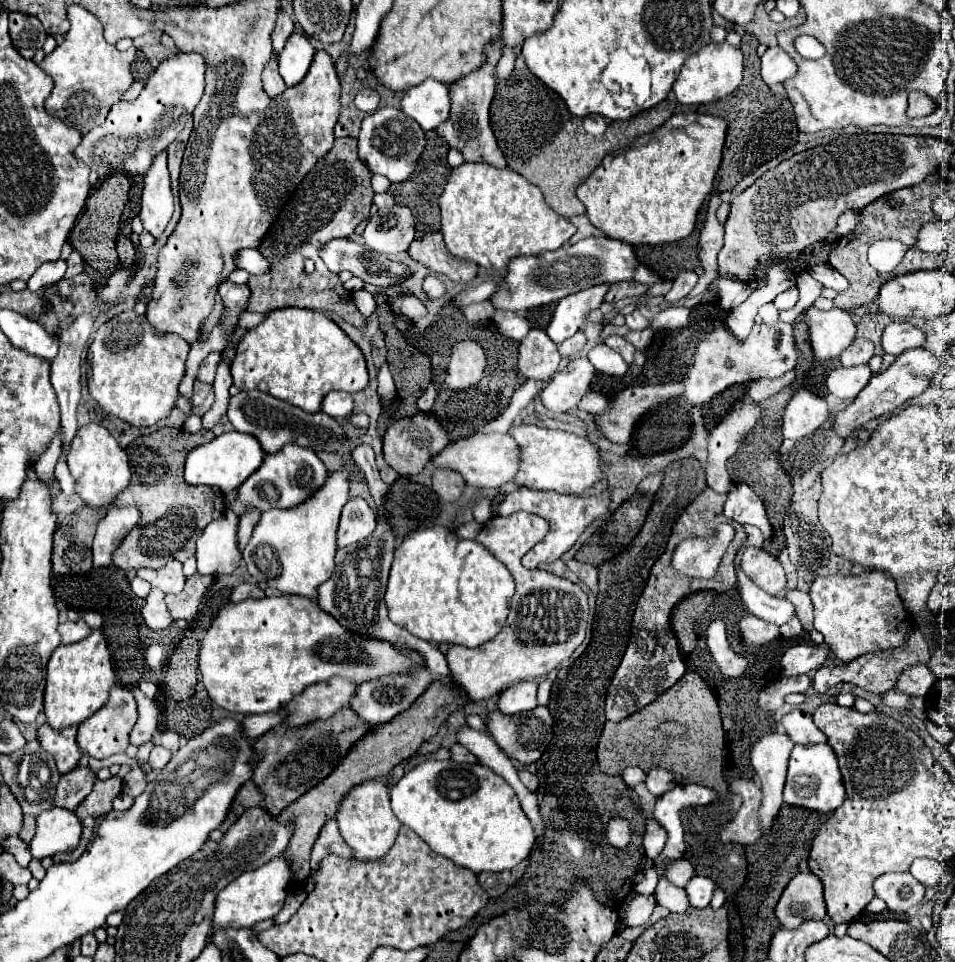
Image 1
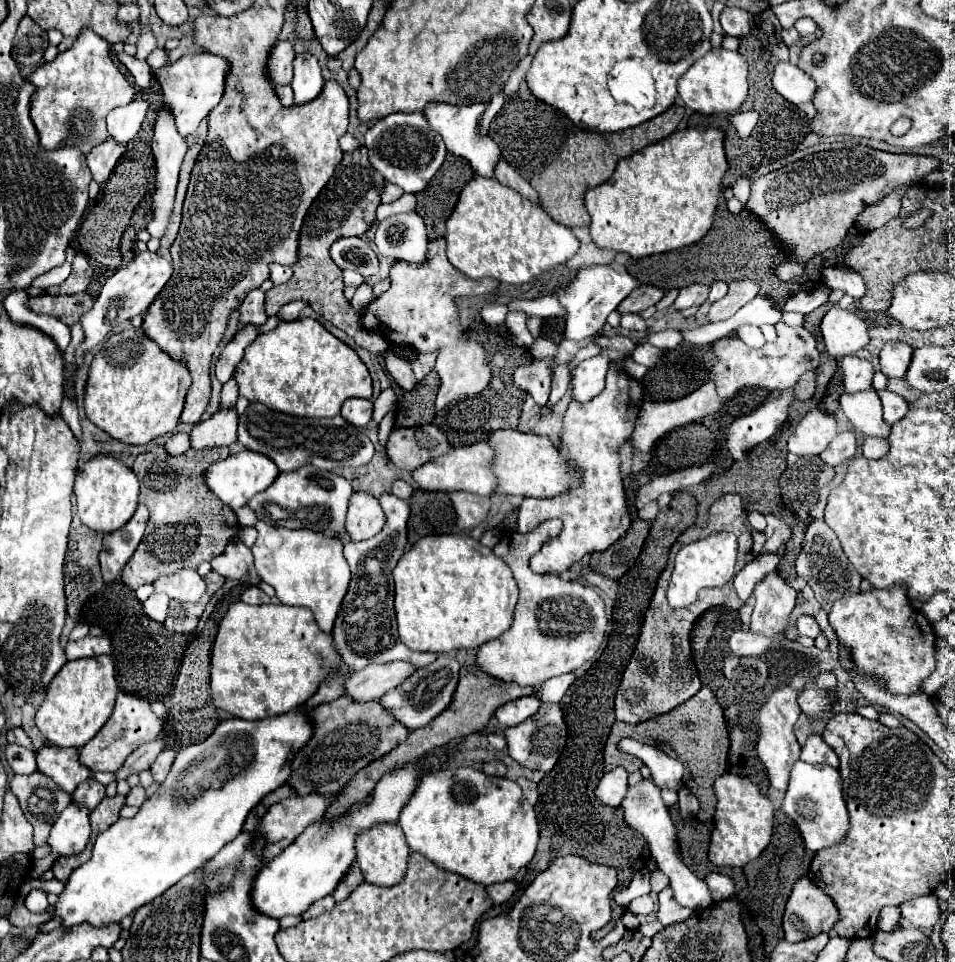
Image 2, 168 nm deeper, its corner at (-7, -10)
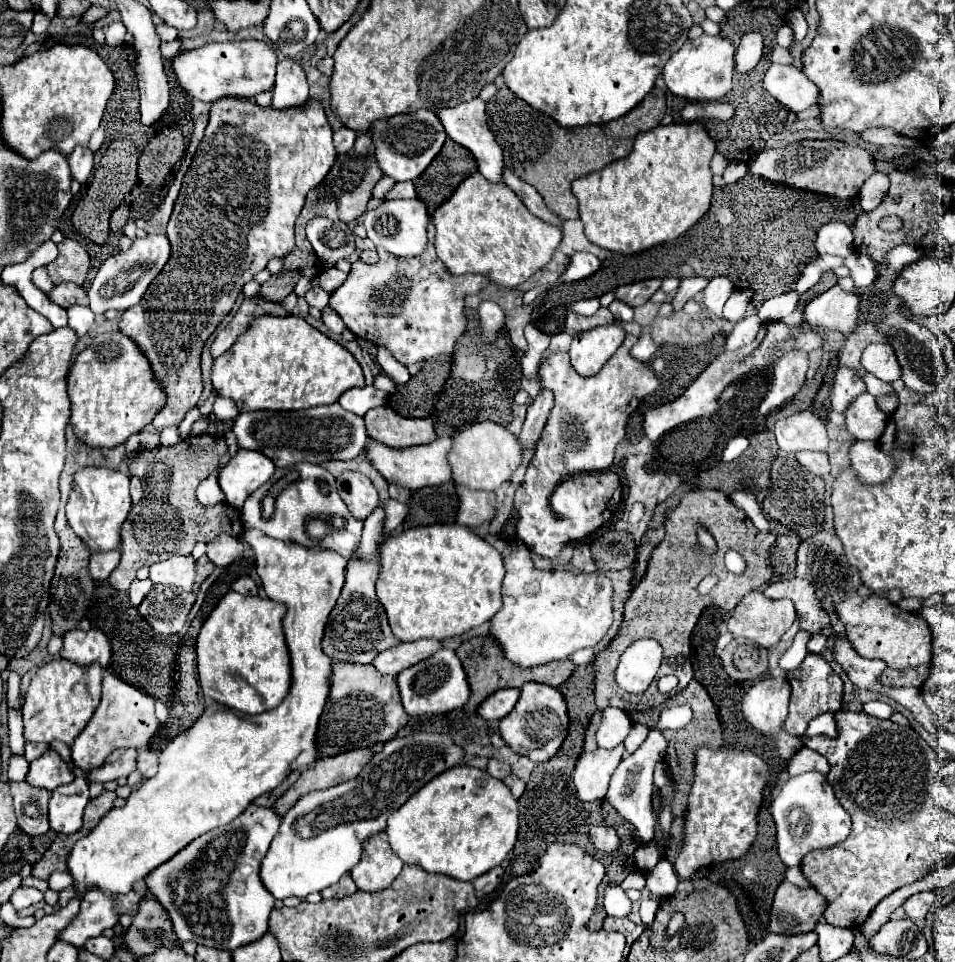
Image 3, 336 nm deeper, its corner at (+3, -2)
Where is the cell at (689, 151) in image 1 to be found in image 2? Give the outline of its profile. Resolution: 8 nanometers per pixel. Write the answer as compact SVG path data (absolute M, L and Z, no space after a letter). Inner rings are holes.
M686 128L670 134L662 142L618 162L612 178L586 192L586 208L592 216L590 234L596 246L626 252L632 258L644 258L660 252L670 252L698 242L712 226L720 196L722 176L726 174L724 132L718 128Z

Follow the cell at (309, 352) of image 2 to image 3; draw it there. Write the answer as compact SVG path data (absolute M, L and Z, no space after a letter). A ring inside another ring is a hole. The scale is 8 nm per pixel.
M298 316L258 318L226 354L214 360L210 378L216 394L232 398L238 412L328 406L338 402L346 390L366 386L356 358Z

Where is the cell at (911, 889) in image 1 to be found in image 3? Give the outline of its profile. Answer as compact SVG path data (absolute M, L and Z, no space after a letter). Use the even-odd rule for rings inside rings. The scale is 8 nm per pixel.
M928 890L928 892L918 892L918 894L910 896L910 898L902 904L902 908L904 908L904 912L906 912L906 916L908 916L910 920L920 920L920 918L924 918L924 916L928 914L928 910L930 910L936 902L938 902L938 892Z

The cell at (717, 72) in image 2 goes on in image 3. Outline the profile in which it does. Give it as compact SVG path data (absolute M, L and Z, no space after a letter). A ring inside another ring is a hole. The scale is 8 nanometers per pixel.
M702 34L694 40L686 40L684 46L670 56L664 66L664 82L676 96L688 100L720 100L732 90L734 74L734 46L722 36Z

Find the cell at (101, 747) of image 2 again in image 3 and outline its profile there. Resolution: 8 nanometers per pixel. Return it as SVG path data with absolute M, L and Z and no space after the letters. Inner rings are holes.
M106 674L102 680L102 698L100 706L96 708L90 722L84 726L84 730L74 740L72 748L72 760L76 766L80 766L84 772L90 772L104 764L104 760L118 748L144 748L148 746L150 738L156 734L160 722L154 712L154 698L146 692L138 690L132 684L126 684L114 674Z

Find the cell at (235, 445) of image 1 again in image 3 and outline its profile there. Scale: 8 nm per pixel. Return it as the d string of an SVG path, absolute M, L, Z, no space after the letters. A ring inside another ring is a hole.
M238 450L238 454L220 470L220 488L226 502L242 508L244 500L274 474L274 462L256 450Z

